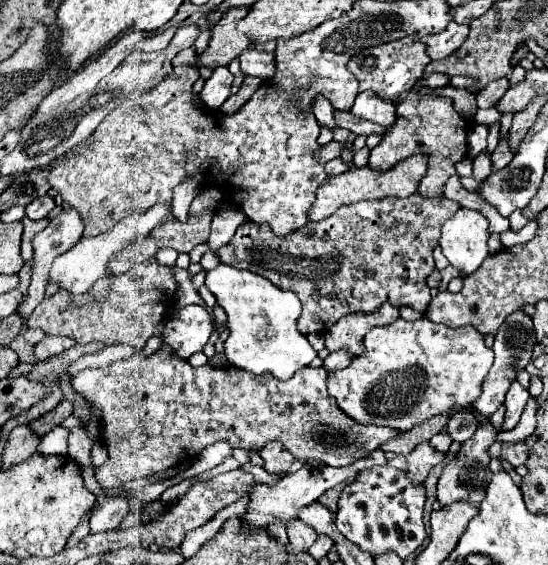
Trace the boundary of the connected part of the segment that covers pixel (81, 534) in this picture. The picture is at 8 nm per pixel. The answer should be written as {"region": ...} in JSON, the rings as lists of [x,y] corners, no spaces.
{"region":[[[93,509],[89,511],[82,519],[82,522],[78,525],[76,530],[71,534],[71,536],[68,538],[67,547],[73,547],[81,539],[86,537],[90,533],[89,529],[89,517],[92,513]]]}

